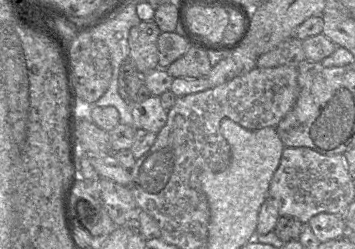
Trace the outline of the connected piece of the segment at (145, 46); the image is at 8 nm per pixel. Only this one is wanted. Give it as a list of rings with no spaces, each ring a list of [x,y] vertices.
[[[142,21],[129,31],[129,58],[141,74],[158,68],[157,40],[161,34],[154,21]]]

